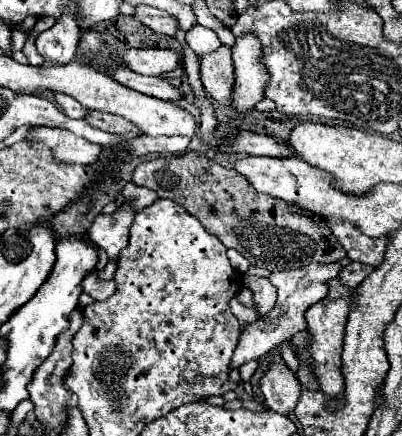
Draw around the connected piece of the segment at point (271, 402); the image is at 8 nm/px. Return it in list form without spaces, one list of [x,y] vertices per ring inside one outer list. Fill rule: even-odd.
[[[268,358],[268,370],[260,378],[260,392],[270,410],[288,414],[298,402],[300,384],[284,360]]]

